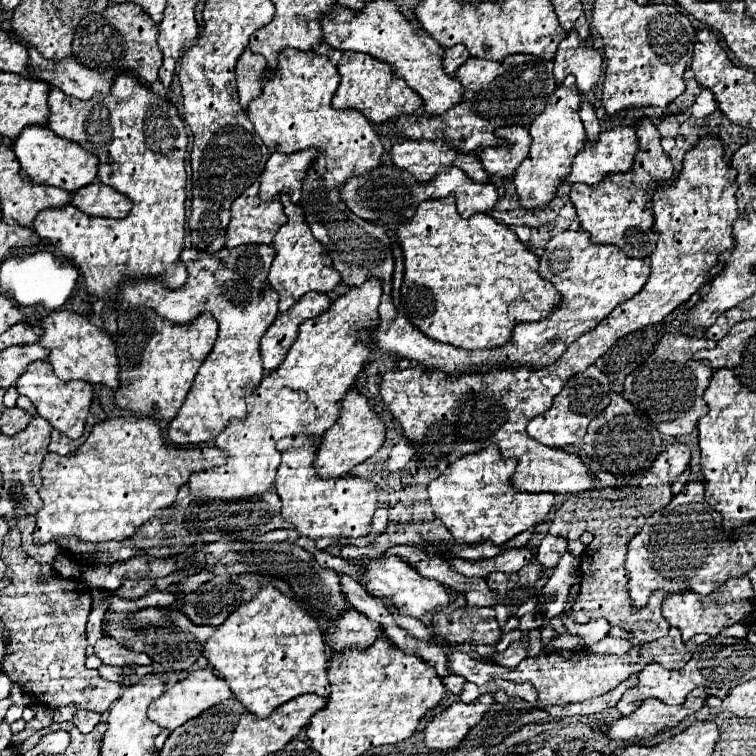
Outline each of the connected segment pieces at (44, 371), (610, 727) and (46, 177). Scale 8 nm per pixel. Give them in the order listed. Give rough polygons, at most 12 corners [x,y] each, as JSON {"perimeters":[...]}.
{"perimeters":[[[35,362],[17,378],[41,418],[79,438],[93,388],[63,382],[49,362]],[[695,688],[685,704],[647,698],[605,724],[609,740],[649,738],[703,706],[717,688]],[[47,126],[13,142],[21,176],[73,192],[95,182],[99,160]]]}

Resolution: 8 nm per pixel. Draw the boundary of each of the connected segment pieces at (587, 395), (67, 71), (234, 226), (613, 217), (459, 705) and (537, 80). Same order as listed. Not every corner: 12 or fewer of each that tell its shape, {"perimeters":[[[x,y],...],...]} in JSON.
{"perimeters":[[[589,366],[565,382],[553,406],[529,422],[539,444],[583,438],[609,404],[609,380]],[[29,46],[39,80],[91,100],[107,94],[113,76],[89,70],[71,56],[51,62]],[[249,186],[231,206],[225,246],[271,244],[283,204]],[[647,118],[631,170],[569,200],[593,244],[647,258],[653,196],[675,170]],[[491,694],[453,702],[425,726],[423,744],[457,748],[489,710]],[[469,58],[465,94],[440,116],[397,116],[409,140],[505,144],[553,94],[553,62]]]}

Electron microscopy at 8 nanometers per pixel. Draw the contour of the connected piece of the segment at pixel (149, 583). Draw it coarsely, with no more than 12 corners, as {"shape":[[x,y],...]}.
{"shape":[[123,580],[117,594],[135,600],[155,590],[155,580]]}

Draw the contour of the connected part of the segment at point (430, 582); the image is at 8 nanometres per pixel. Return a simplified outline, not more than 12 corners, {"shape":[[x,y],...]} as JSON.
{"shape":[[397,556],[369,560],[369,594],[421,618],[465,596]]}

